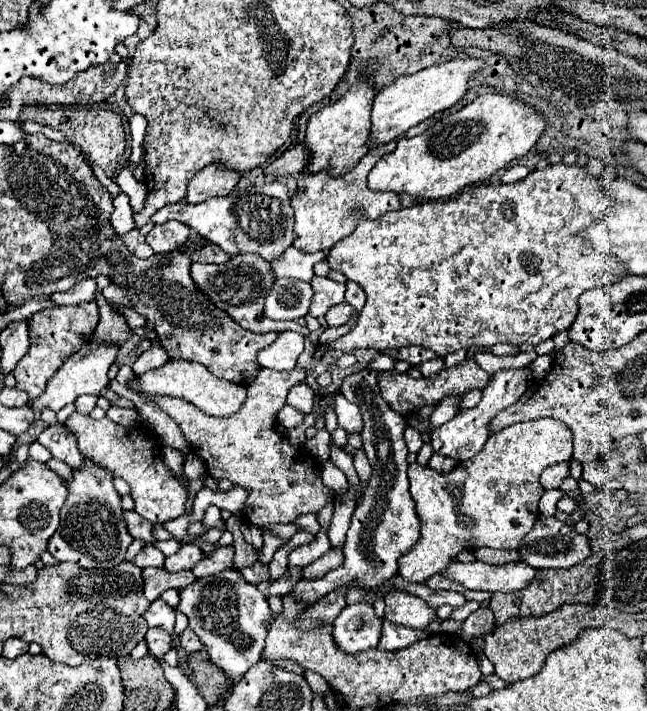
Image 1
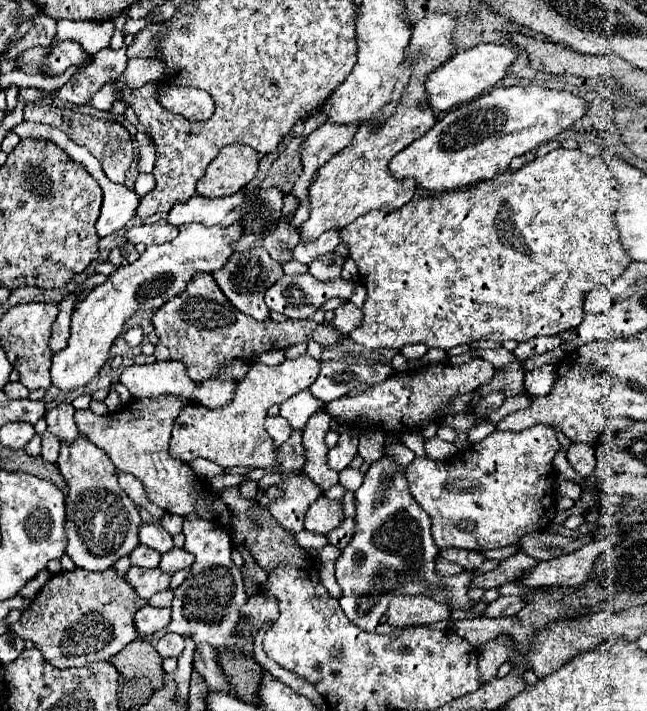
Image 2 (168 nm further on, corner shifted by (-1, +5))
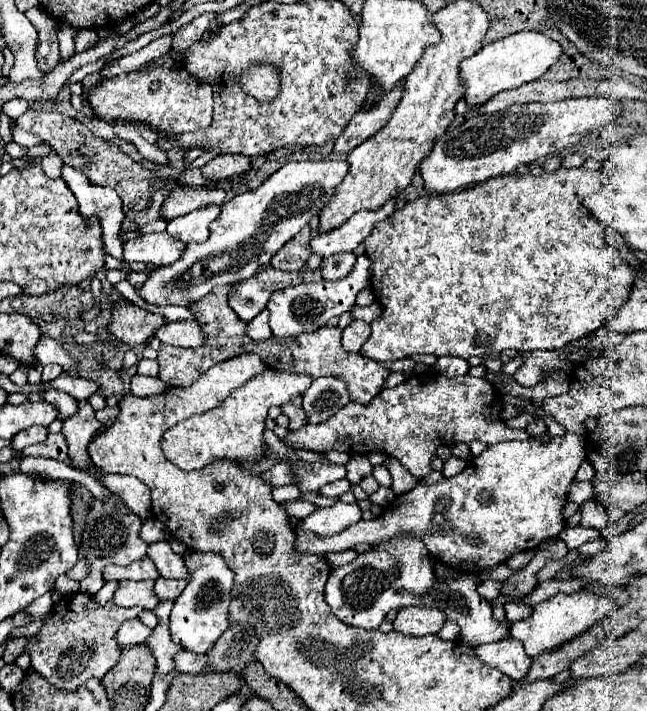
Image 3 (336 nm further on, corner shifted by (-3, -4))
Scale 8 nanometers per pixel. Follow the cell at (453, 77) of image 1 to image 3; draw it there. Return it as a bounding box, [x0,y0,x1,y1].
[461,31,563,107]

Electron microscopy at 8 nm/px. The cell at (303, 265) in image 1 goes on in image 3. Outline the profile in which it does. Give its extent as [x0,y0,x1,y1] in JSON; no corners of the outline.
[311,199,397,257]

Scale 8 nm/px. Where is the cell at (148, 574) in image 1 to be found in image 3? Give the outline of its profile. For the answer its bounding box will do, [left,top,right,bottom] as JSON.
[113,581,159,609]

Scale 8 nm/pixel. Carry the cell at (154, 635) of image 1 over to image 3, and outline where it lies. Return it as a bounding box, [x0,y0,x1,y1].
[175,651,207,675]

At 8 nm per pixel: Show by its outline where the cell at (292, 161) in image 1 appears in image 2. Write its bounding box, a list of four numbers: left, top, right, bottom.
[289,124,357,226]

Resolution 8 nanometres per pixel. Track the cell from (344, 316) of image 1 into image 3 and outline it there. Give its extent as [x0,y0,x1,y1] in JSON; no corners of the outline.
[341,319,371,353]

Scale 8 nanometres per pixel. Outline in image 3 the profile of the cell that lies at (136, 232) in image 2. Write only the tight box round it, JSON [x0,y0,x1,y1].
[123,233,185,267]

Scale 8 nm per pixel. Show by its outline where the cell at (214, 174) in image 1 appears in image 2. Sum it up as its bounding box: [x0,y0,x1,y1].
[197,144,259,198]

